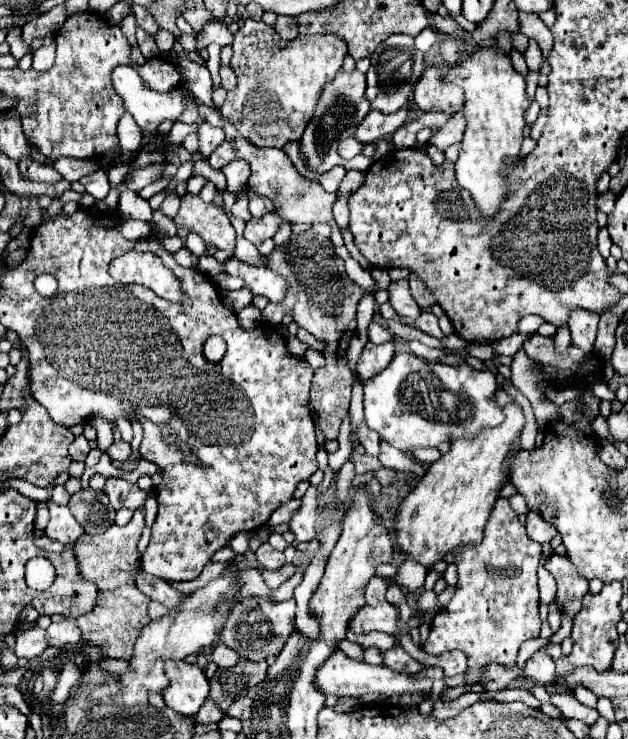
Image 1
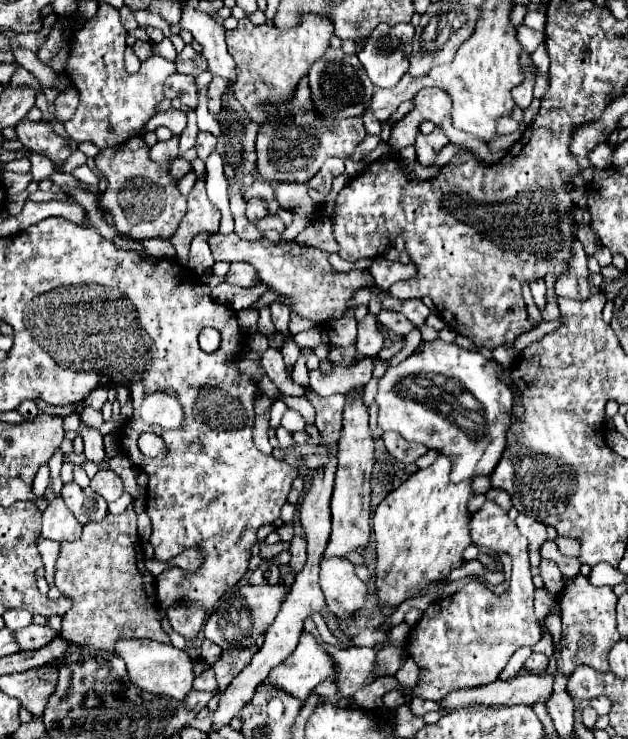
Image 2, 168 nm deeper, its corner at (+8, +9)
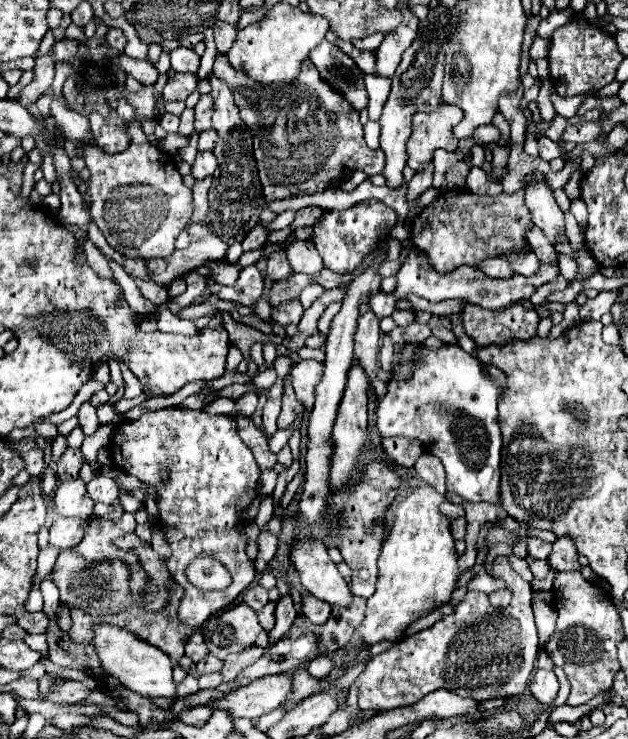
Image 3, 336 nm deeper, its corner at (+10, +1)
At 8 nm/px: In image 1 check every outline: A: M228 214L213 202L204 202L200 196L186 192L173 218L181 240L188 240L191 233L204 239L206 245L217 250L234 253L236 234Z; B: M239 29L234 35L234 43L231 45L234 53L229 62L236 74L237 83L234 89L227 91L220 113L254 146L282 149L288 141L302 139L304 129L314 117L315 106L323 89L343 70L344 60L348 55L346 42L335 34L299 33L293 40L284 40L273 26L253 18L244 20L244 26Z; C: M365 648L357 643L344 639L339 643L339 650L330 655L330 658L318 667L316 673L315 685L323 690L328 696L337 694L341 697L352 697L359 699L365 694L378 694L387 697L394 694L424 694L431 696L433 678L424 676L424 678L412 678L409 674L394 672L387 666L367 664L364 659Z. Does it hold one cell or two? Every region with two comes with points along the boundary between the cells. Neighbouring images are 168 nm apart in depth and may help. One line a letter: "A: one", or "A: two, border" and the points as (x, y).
A: one
B: one
C: two, border (339, 649), (349, 657), (364, 662)

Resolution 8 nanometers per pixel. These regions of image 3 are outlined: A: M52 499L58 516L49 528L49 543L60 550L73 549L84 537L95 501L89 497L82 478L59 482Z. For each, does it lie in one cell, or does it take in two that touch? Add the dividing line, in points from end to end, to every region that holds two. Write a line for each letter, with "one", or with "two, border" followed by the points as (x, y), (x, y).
A: two, border (58, 515), (77, 516), (87, 521)

